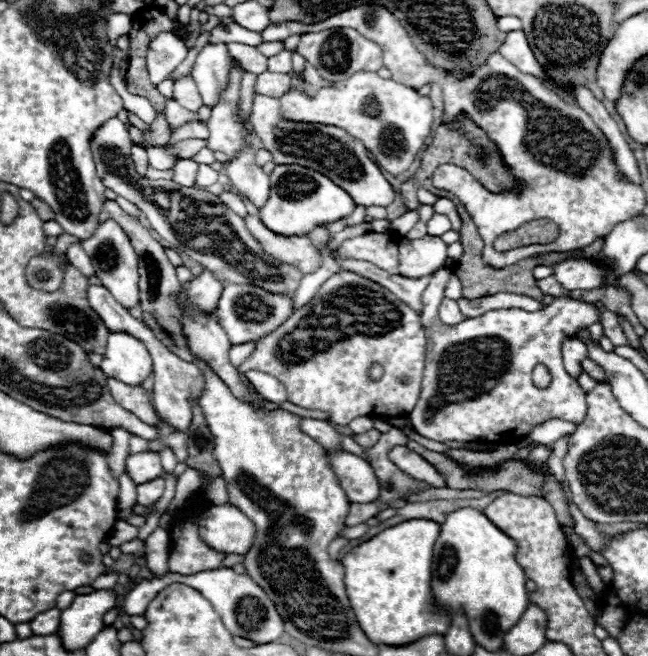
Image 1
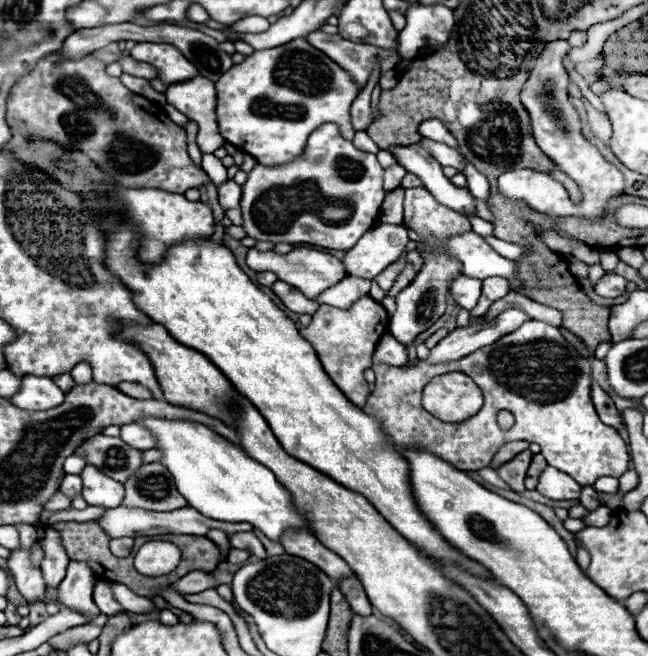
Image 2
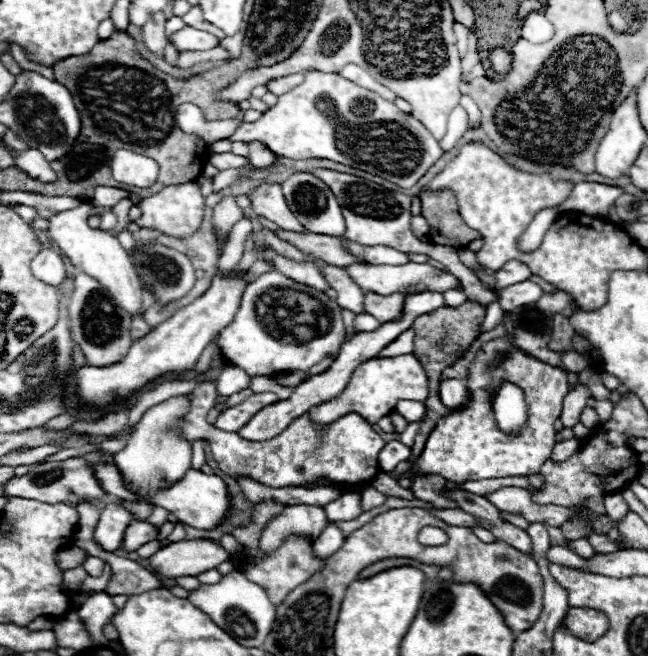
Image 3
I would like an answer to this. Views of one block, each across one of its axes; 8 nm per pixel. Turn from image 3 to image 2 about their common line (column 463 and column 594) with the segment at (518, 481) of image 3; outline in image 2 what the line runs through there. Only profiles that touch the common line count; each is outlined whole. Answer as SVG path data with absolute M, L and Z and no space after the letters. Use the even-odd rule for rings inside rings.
M602 476L594 482L594 488L598 492L606 492L606 494L616 494L620 484L618 484L618 478L612 478L612 476Z

